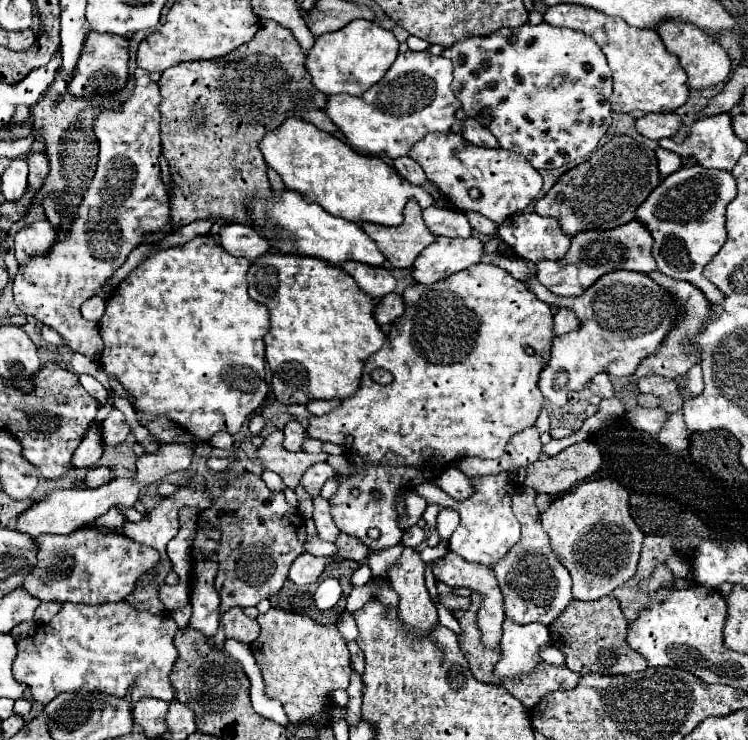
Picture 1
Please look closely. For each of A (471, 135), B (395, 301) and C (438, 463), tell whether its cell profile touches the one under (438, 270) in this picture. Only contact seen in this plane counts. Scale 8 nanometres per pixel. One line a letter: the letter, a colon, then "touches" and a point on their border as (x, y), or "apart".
A: apart
B: apart
C: touches (446, 276)

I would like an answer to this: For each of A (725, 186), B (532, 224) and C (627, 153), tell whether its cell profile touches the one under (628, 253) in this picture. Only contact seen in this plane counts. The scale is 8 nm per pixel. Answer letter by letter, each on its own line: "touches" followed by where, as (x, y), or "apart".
A: touches (653, 241)
B: touches (556, 261)
C: touches (603, 229)

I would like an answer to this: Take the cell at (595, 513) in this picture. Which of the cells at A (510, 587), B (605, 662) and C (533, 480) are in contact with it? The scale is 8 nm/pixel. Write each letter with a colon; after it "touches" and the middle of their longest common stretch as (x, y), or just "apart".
A: touches (556, 556)
B: touches (591, 600)
C: touches (571, 487)

